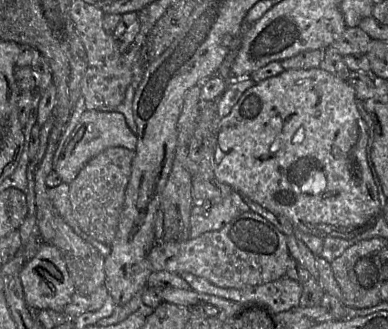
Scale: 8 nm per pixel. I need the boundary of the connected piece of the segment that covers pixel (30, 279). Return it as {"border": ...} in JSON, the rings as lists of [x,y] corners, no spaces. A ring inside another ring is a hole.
{"border":[[[42,242],[36,254],[26,262],[20,272],[20,279],[25,301],[33,311],[50,309],[55,312],[64,312],[66,305],[76,292],[60,250],[46,242]]]}

